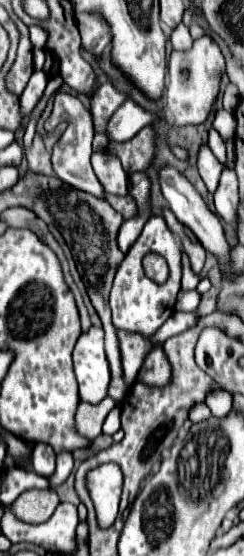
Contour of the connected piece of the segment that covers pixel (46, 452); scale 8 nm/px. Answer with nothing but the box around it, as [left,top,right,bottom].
[32,444,56,478]

